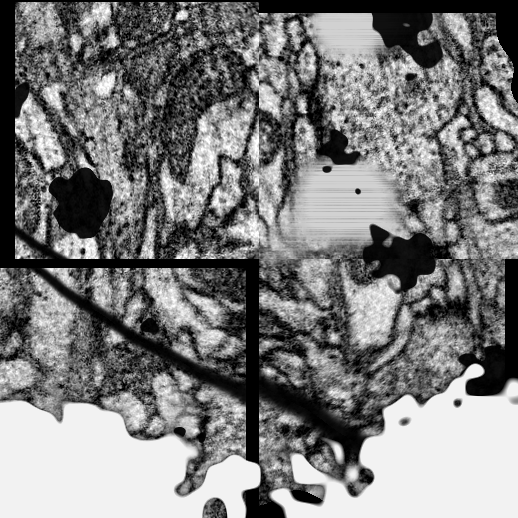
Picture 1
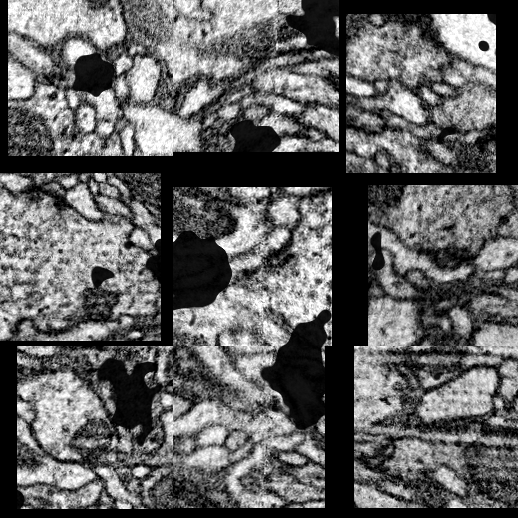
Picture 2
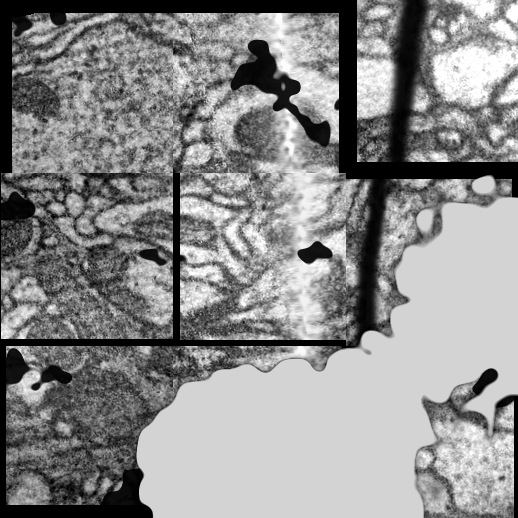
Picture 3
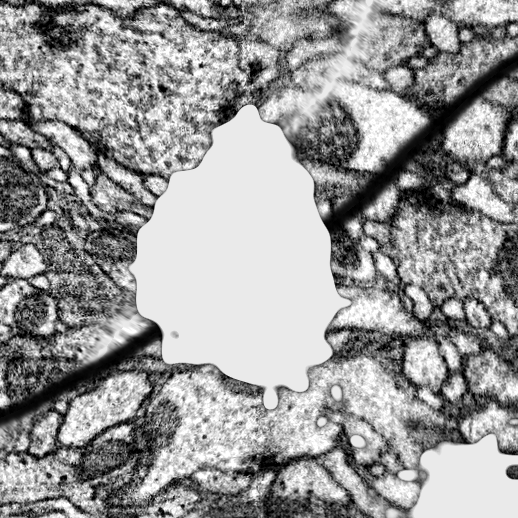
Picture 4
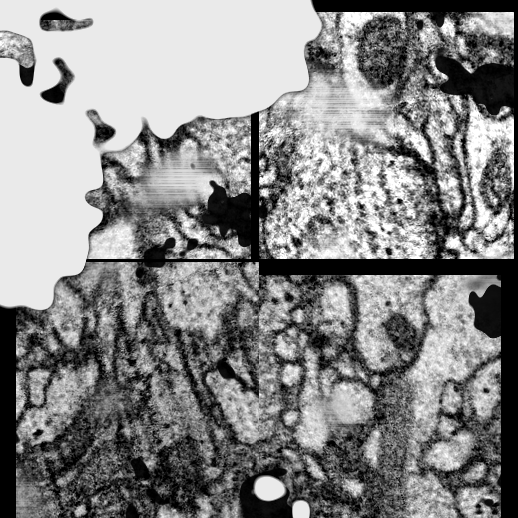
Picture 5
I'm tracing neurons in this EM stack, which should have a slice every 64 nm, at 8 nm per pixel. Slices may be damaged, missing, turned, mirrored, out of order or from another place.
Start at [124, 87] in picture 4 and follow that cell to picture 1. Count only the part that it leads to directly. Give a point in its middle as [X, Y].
[385, 88]

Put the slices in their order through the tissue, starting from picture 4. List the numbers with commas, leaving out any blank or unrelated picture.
4, 2, 3, 5, 1

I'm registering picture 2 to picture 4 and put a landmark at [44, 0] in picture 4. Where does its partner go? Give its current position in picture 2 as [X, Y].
[97, 323]

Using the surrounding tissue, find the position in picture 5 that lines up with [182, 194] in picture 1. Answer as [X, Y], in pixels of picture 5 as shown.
[80, 372]

